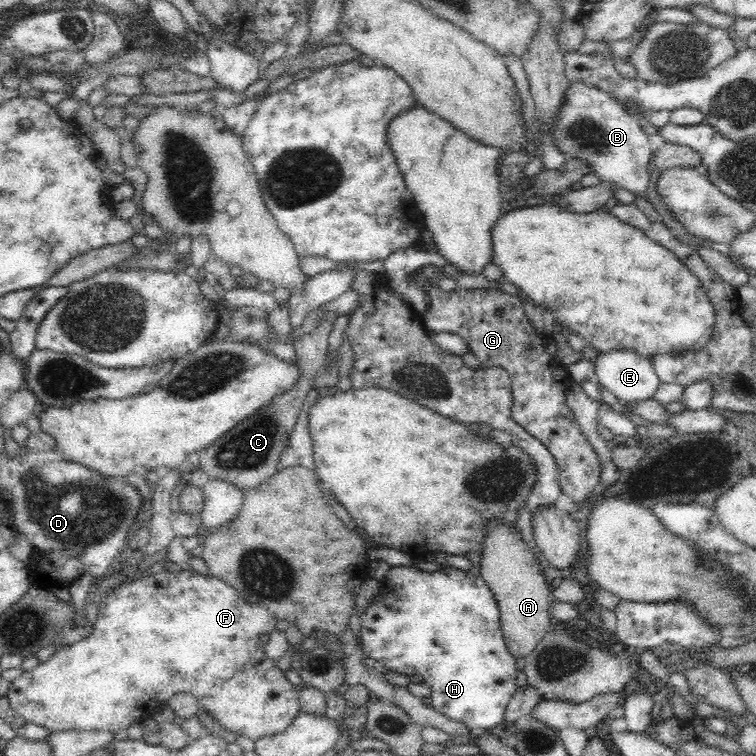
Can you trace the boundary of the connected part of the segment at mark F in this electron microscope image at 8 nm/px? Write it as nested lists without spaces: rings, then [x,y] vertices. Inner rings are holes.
[[[188,570],[177,573],[171,571],[154,573],[151,576],[140,578],[134,582],[128,581],[120,587],[109,590],[105,595],[95,600],[98,620],[93,625],[93,632],[84,640],[71,645],[60,646],[54,651],[50,660],[41,662],[35,668],[24,671],[24,673],[13,680],[7,692],[12,710],[15,710],[27,723],[38,724],[48,729],[51,733],[60,731],[108,731],[112,734],[128,729],[129,726],[142,722],[146,718],[146,706],[164,704],[169,698],[178,693],[190,693],[196,697],[200,708],[206,709],[214,718],[218,719],[228,730],[240,736],[245,736],[255,743],[258,739],[270,736],[286,730],[286,726],[294,720],[301,710],[299,702],[300,691],[294,690],[284,677],[284,671],[275,666],[274,660],[266,657],[264,644],[268,640],[268,634],[275,630],[277,620],[271,617],[270,611],[264,605],[258,605],[244,601],[238,591],[226,582],[208,574],[201,575]]]

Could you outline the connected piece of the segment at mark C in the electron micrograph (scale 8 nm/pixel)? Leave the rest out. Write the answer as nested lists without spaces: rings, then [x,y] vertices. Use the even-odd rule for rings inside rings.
[[[324,312],[323,321],[314,332],[301,336],[299,340],[291,341],[295,346],[294,362],[298,367],[298,380],[294,382],[294,386],[270,398],[270,402],[266,402],[266,406],[262,406],[262,409],[254,410],[254,414],[242,419],[242,422],[226,431],[226,434],[212,442],[210,446],[199,451],[197,468],[202,469],[211,479],[222,480],[244,492],[258,488],[262,482],[266,482],[279,471],[280,456],[289,446],[290,436],[296,428],[306,395],[312,389],[315,374],[326,362],[327,338],[336,318],[336,314]]]

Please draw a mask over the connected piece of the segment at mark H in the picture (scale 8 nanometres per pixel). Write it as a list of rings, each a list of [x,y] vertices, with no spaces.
[[[396,566],[390,569],[390,572],[380,581],[377,595],[368,606],[364,616],[360,618],[360,621],[362,621],[360,645],[365,654],[370,658],[374,658],[374,660],[378,660],[378,662],[382,662],[390,671],[395,670],[406,676],[411,674],[422,676],[423,682],[430,687],[429,697],[431,698],[431,705],[434,707],[434,710],[458,723],[466,725],[475,732],[484,731],[487,728],[494,728],[494,726],[503,721],[507,704],[517,689],[516,685],[519,671],[514,665],[514,657],[508,653],[508,649],[506,649],[506,645],[504,645],[504,637],[502,637],[503,635],[501,634],[498,603],[496,603],[496,599],[490,587],[486,586],[486,583],[480,575],[473,576],[470,575],[468,571],[453,567],[442,571],[425,572],[424,570],[412,568],[411,566]]]

